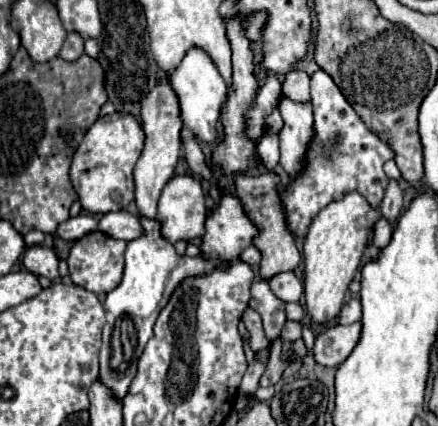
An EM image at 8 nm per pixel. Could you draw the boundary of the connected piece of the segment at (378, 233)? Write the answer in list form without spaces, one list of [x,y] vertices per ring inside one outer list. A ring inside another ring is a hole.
[[[379,219],[377,223],[375,223],[375,241],[373,241],[373,245],[377,247],[377,249],[383,249],[387,243],[389,243],[389,237],[391,237],[391,225],[385,221],[385,219]]]

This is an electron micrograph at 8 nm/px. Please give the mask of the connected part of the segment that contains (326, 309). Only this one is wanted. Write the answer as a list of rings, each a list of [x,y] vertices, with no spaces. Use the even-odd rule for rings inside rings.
[[[347,193],[341,201],[333,201],[325,209],[321,209],[319,215],[313,219],[303,245],[303,259],[305,259],[303,287],[305,287],[307,313],[315,325],[325,325],[339,315],[349,283],[353,281],[361,265],[367,229],[379,217],[381,211],[373,209],[363,195]]]

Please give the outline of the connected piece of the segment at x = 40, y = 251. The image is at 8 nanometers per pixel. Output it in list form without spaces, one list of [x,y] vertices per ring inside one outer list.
[[[45,245],[27,247],[23,251],[21,263],[25,265],[27,271],[35,273],[37,277],[47,277],[47,279],[59,277],[59,273],[57,273],[57,255],[51,247],[45,247]]]

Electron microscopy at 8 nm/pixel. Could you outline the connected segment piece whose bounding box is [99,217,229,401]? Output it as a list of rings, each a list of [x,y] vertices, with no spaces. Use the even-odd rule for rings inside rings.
[[[141,217],[141,225],[145,229],[145,235],[127,243],[125,277],[119,287],[107,293],[105,299],[107,323],[103,327],[103,345],[99,351],[99,361],[101,361],[99,381],[119,401],[123,401],[133,377],[137,375],[137,361],[147,341],[153,337],[155,319],[159,311],[167,305],[169,297],[173,295],[173,289],[177,289],[177,285],[185,277],[201,277],[201,273],[211,273],[213,269],[229,267],[227,261],[217,261],[215,257],[211,259],[179,257],[175,253],[175,247],[163,239],[157,221]]]

